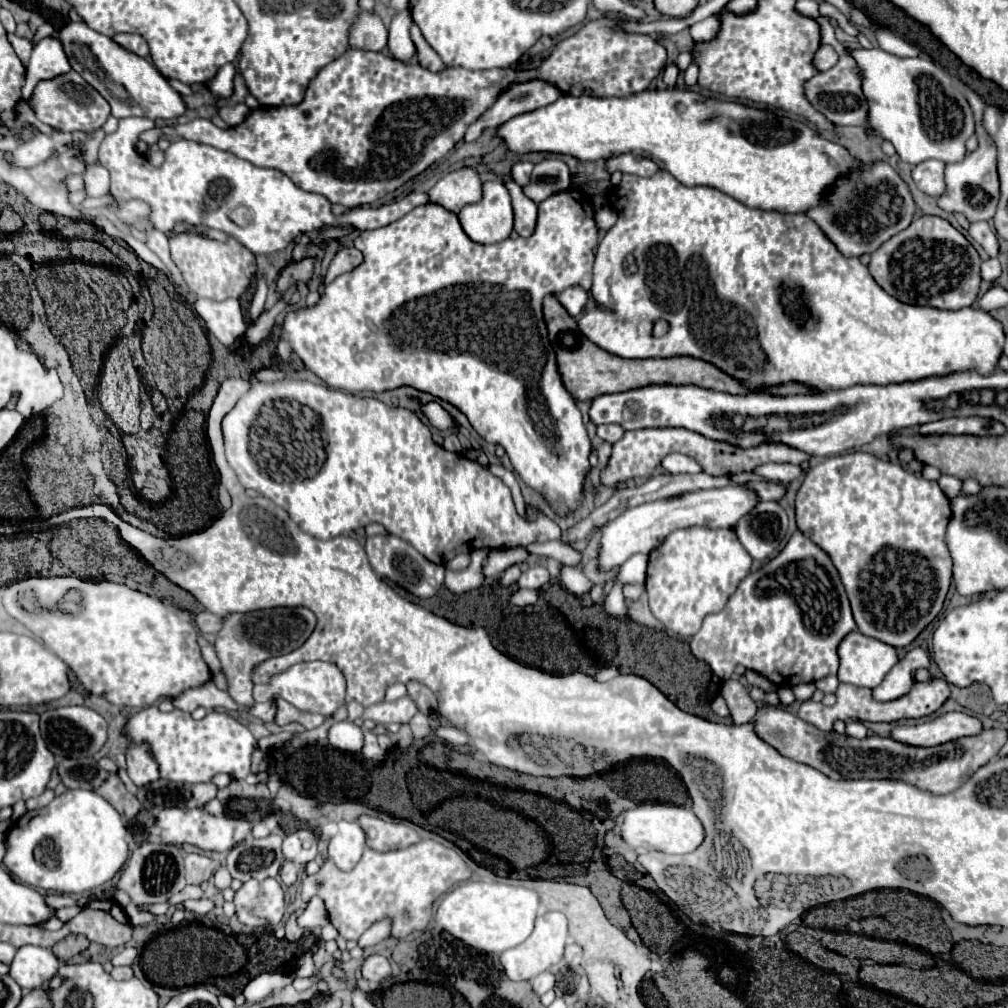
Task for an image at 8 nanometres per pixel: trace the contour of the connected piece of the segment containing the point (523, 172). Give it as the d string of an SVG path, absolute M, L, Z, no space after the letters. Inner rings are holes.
M521 161L521 163L515 163L513 171L511 171L511 177L515 179L517 185L525 187L529 183L529 175L531 175L531 169L533 169L533 163L529 161Z

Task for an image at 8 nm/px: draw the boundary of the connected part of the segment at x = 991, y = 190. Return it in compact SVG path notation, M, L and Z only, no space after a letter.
M959 81L959 89L967 91L967 101L972 108L978 137L978 148L973 153L967 153L967 157L959 163L945 167L945 193L937 197L937 205L947 213L961 213L967 217L969 223L975 221L989 221L995 215L997 203L999 203L999 176L997 172L997 149L993 140L989 137L982 124L985 102L967 85Z

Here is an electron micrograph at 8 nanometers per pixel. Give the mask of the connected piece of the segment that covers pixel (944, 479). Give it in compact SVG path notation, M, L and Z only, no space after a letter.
M941 475L939 487L941 487L941 491L943 491L949 499L953 499L953 497L961 491L961 481L959 481L957 477L951 477L951 475Z

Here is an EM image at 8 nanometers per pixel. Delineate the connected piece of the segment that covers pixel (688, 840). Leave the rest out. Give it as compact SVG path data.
M641 803L635 809L623 811L621 837L633 849L643 847L663 853L691 853L703 841L703 827L691 809L669 803Z

